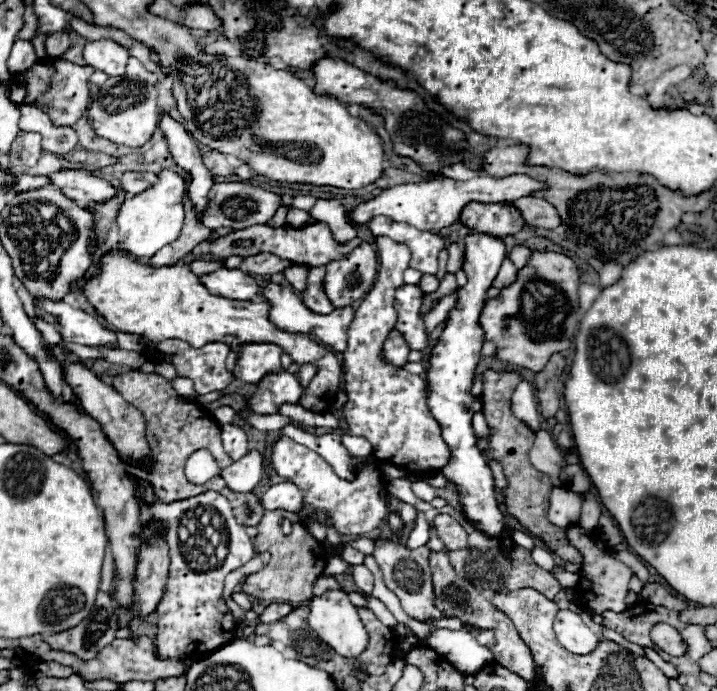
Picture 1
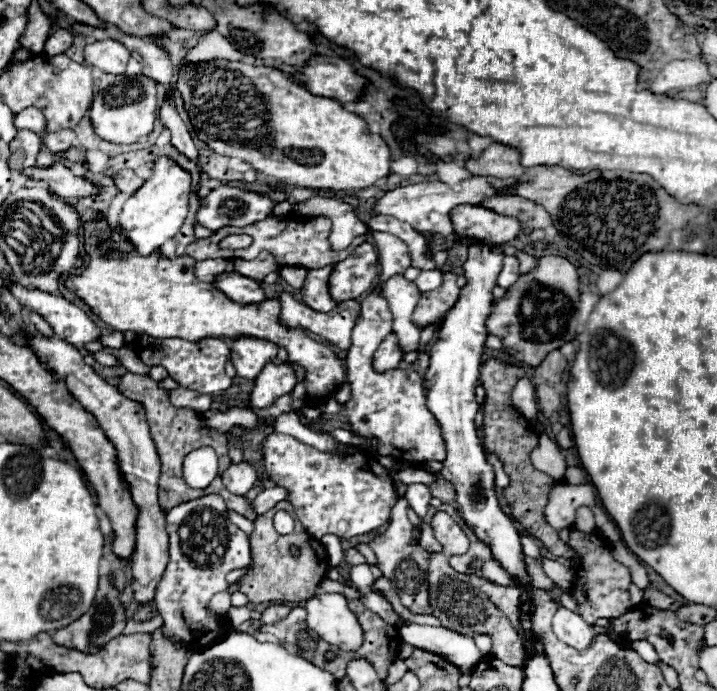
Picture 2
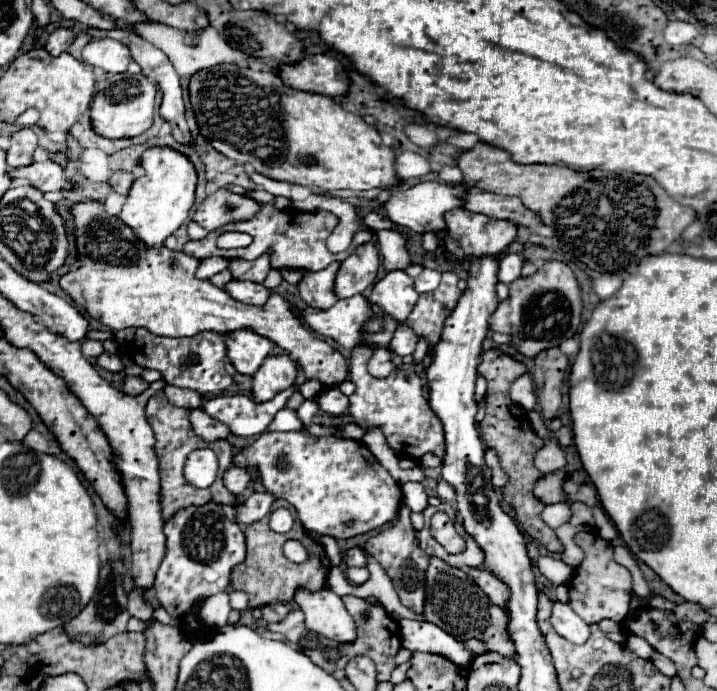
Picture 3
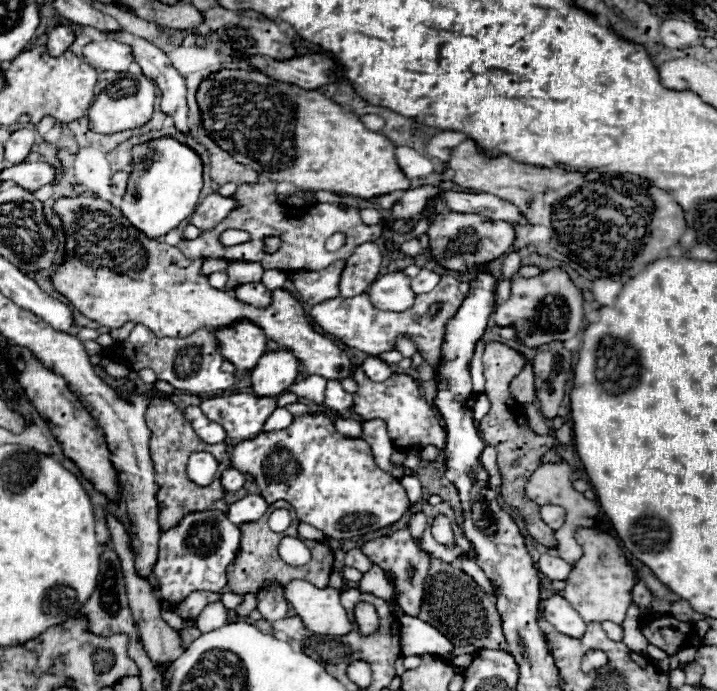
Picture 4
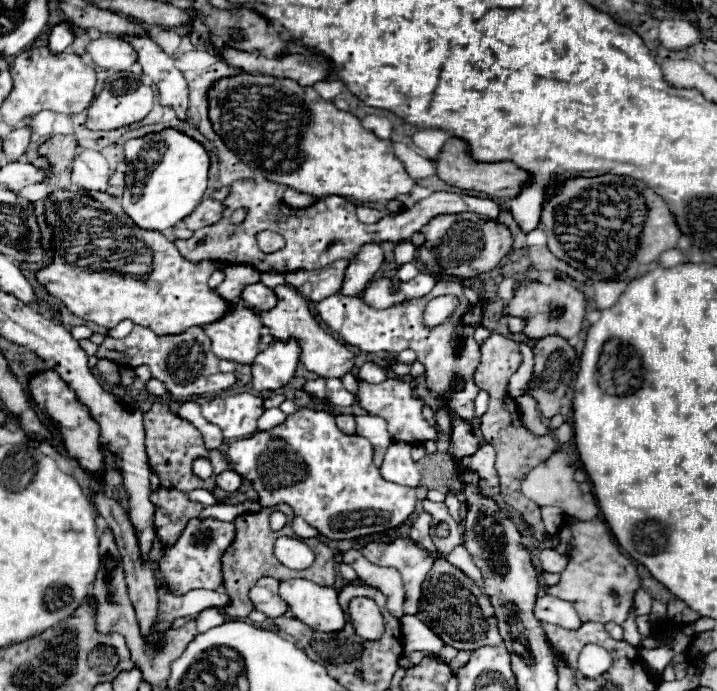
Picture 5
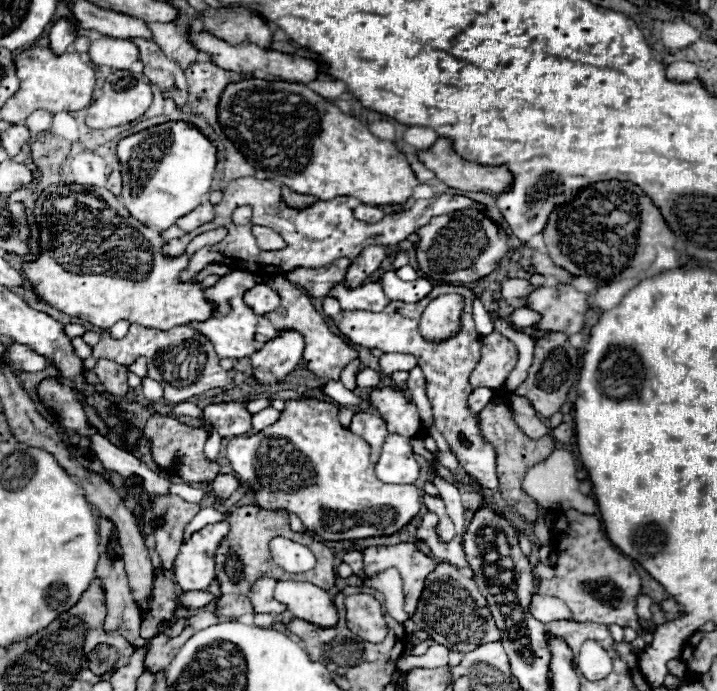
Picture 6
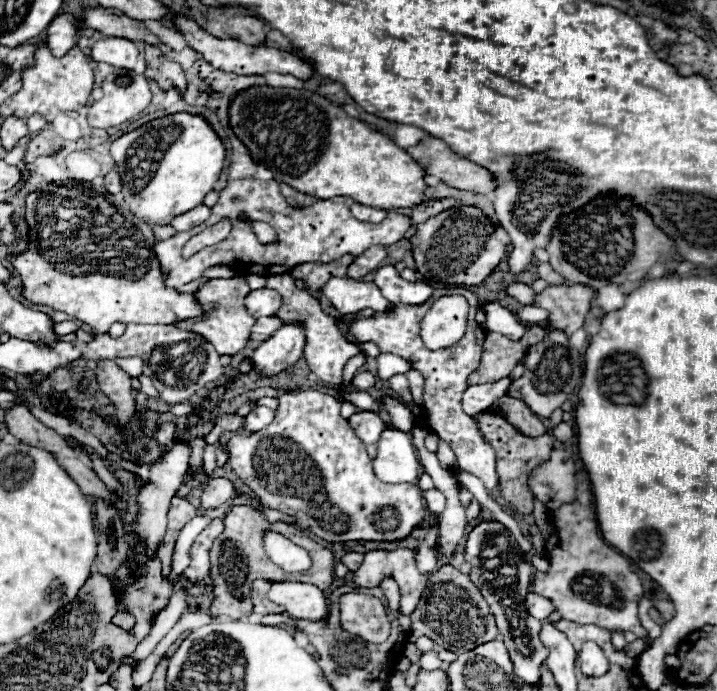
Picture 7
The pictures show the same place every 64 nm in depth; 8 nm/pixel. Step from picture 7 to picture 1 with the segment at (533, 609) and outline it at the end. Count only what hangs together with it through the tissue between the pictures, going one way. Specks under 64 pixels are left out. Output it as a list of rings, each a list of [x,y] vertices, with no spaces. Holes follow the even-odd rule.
[[[560,610],[556,614],[554,634],[558,642],[574,654],[588,654],[600,642],[598,636],[582,622],[582,618],[570,610]]]

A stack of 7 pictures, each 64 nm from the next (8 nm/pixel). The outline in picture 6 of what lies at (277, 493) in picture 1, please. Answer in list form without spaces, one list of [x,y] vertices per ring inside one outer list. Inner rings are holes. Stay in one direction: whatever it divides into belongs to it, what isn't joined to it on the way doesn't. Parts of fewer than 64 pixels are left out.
[[[202,508],[202,510],[184,526],[182,544],[186,544],[186,542],[192,538],[194,532],[202,530],[204,526],[208,526],[208,524],[212,524],[212,522],[220,522],[220,520],[226,520],[226,516],[220,514],[220,512],[216,512],[216,510],[212,510],[212,508]]]

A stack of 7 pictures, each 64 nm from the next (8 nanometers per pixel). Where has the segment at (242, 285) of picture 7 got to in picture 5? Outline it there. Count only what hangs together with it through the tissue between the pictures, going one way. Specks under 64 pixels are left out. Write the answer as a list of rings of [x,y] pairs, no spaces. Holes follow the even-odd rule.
[[[226,266],[224,274],[226,274],[224,282],[218,288],[214,288],[214,292],[220,294],[220,298],[226,300],[228,306],[230,302],[240,300],[240,294],[248,284],[260,282],[260,272],[252,270],[250,266]],[[232,306],[222,318],[204,326],[220,360],[252,364],[260,342],[260,318],[248,306]]]

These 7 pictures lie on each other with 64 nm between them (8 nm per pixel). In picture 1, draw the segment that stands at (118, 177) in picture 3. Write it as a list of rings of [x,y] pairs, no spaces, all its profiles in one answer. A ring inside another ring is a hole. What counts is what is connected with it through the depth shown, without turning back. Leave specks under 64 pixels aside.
[[[124,172],[120,178],[120,186],[126,194],[140,194],[142,190],[146,190],[150,186],[148,180],[144,180],[138,172]]]

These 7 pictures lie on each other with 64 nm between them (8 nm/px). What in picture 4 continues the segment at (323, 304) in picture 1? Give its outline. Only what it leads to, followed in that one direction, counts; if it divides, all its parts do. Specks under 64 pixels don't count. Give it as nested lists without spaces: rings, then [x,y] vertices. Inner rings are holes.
[[[334,262],[332,266],[328,266],[328,270],[318,270],[316,274],[308,274],[306,270],[300,270],[296,274],[290,274],[288,278],[294,282],[302,300],[308,302],[310,306],[316,306],[340,294],[340,276],[344,266],[346,262]]]

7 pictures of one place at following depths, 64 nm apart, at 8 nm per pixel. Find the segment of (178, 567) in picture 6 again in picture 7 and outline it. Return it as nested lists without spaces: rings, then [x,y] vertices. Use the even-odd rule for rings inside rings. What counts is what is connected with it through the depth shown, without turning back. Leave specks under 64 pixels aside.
[[[214,518],[194,540],[192,548],[190,548],[190,558],[192,564],[190,568],[184,572],[184,578],[188,582],[194,582],[198,578],[206,578],[208,570],[210,570],[210,548],[214,544],[214,540],[220,536],[220,532],[224,530],[224,522],[221,518]]]

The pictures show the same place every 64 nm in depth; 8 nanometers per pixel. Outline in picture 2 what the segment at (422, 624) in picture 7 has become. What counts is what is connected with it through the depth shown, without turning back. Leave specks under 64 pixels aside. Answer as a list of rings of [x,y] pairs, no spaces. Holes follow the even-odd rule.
[[[434,552],[430,556],[428,594],[430,594],[432,616],[438,618],[444,628],[454,630],[454,632],[464,634],[464,636],[488,634],[492,638],[490,654],[496,654],[496,658],[508,662],[510,666],[524,668],[524,656],[526,656],[524,646],[522,646],[522,640],[518,638],[512,622],[488,600],[486,594],[482,594],[476,586],[470,584],[468,574],[460,574],[448,564],[448,556],[444,552]]]

